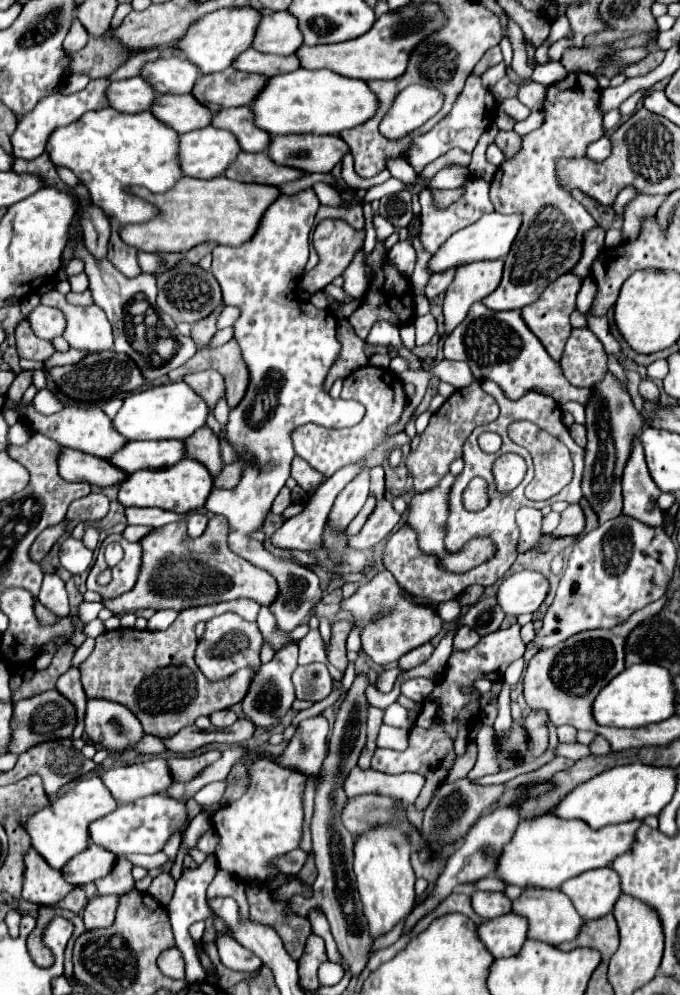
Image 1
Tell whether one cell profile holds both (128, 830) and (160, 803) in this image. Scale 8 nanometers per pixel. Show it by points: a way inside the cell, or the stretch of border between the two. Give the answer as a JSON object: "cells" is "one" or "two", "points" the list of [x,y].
{"cells":"one","points":[[141,814]]}

